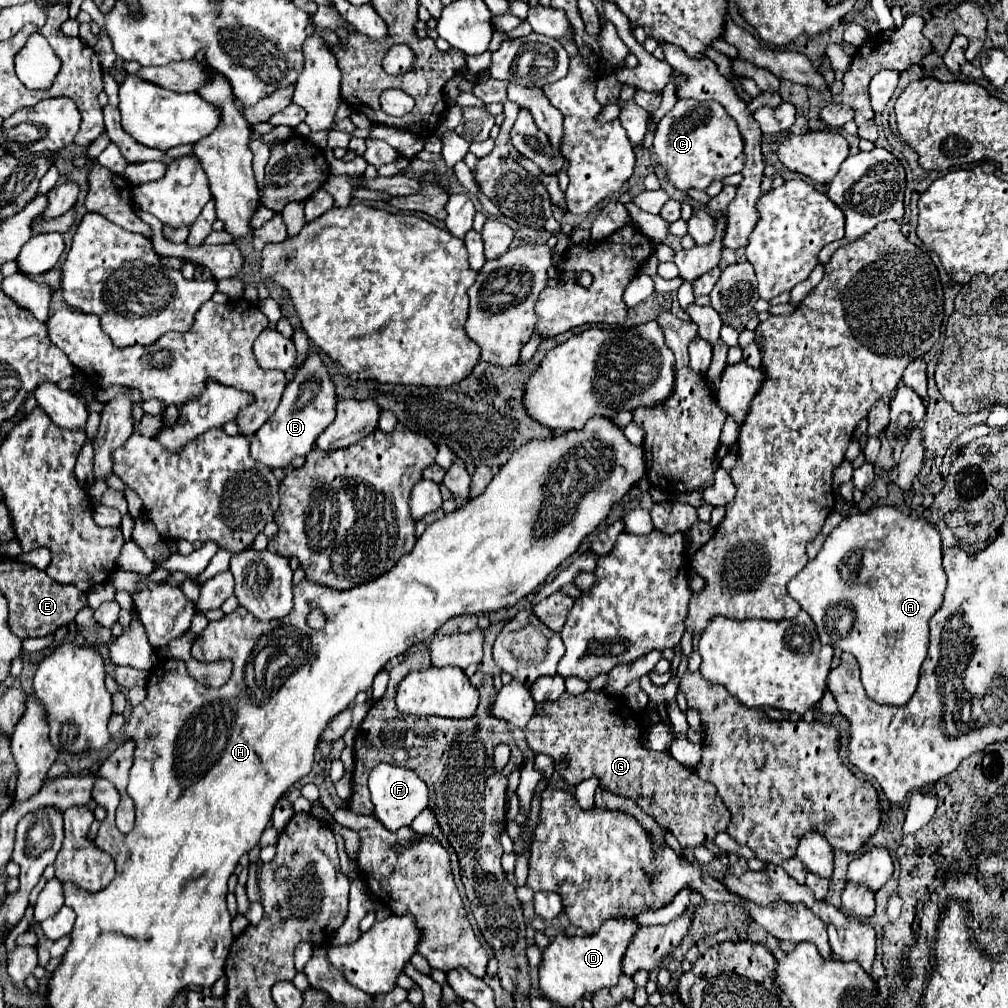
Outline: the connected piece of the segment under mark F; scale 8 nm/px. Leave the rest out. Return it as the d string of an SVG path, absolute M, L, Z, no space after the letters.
M381 763L371 771L369 791L373 803L373 817L379 819L389 831L397 831L403 825L411 825L411 821L427 807L429 801L427 785L411 769L403 769L389 763Z

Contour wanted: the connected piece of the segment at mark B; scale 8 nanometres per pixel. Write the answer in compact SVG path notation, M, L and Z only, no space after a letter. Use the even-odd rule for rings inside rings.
M309 353L305 363L301 363L295 371L293 381L287 383L283 391L283 399L277 411L267 419L267 423L251 437L251 455L269 467L285 467L297 455L307 455L315 439L327 429L327 425L335 419L335 383L321 361L319 353Z

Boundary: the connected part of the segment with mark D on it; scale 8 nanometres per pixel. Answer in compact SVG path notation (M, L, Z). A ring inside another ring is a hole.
M609 919L603 927L585 937L565 937L557 935L547 949L543 949L543 963L539 967L539 987L543 997L563 1007L575 1005L575 1001L583 999L587 993L599 991L599 987L611 989L617 983L621 971L623 955L639 931L639 923L635 919Z

